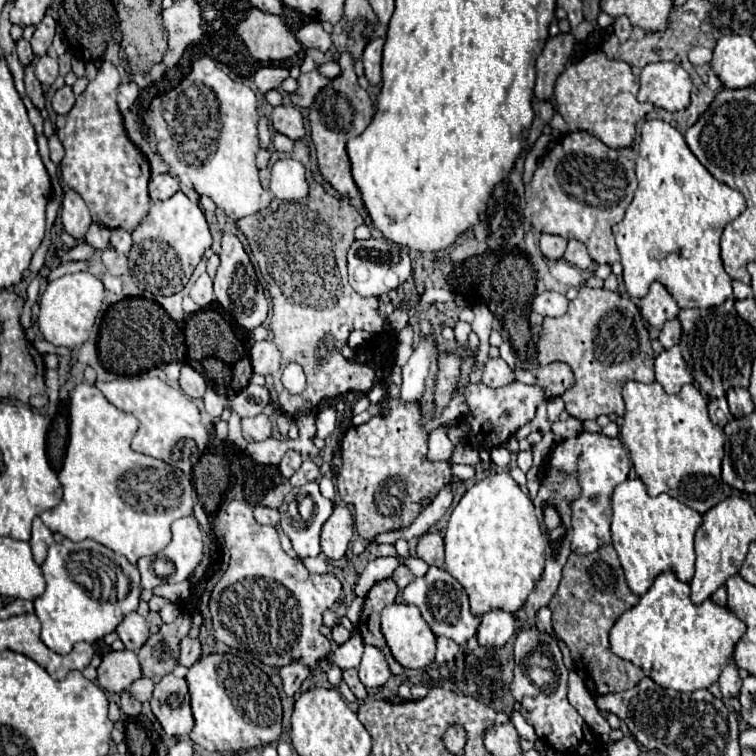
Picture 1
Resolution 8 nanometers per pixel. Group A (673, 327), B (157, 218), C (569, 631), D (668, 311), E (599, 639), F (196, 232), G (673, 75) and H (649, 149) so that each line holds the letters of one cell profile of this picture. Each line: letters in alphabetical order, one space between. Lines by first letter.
A
B F
C E
D
G
H

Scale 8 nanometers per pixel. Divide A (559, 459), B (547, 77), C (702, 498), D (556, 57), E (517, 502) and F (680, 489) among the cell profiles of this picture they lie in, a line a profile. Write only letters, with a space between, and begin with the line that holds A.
A
B D
C F
E

